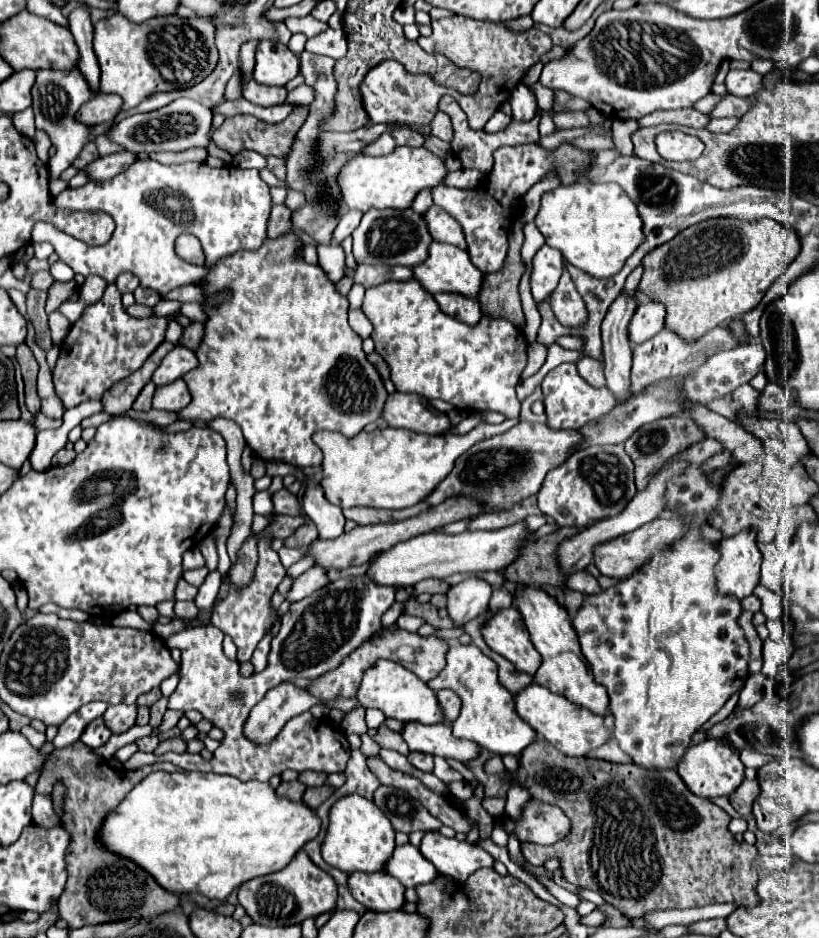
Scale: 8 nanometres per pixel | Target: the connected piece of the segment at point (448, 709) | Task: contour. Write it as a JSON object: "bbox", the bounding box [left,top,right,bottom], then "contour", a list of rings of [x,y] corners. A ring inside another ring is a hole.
{"bbox":[437,690,461,724],"contour":[[[439,690],[437,700],[439,700],[441,710],[443,710],[443,722],[451,724],[459,716],[459,708],[461,708],[459,696],[455,692],[451,692],[451,690]]]}

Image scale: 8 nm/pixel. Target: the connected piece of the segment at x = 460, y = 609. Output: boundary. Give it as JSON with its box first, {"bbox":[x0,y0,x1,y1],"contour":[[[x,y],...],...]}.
{"bbox":[447,578,493,628],"contour":[[[467,578],[447,592],[447,612],[455,628],[465,626],[469,620],[483,614],[489,606],[493,590],[481,578]]]}

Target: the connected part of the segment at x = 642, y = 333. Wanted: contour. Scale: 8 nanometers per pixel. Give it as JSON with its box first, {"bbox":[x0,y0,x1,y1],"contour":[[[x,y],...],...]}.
{"bbox":[629,300,665,344],"contour":[[[645,300],[635,310],[631,324],[629,324],[629,340],[631,344],[643,344],[645,340],[653,338],[657,332],[663,330],[665,322],[665,308],[659,302]]]}

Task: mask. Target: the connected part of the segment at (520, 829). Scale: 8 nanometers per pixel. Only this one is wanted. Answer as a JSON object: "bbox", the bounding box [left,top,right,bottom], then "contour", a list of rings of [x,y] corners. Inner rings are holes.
{"bbox":[501,798,571,846],"contour":[[[535,798],[523,806],[519,820],[503,816],[501,826],[509,836],[515,834],[519,842],[531,842],[539,846],[551,846],[571,832],[571,822],[561,808]]]}

